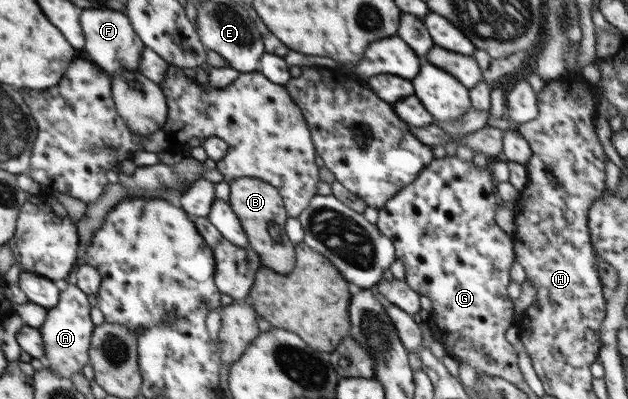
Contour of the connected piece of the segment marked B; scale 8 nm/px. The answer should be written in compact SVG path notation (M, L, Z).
M252 177L234 179L229 184L229 205L240 219L250 247L258 253L261 264L274 272L288 274L296 264L295 244L285 232L285 222L289 216L278 189L259 178Z

